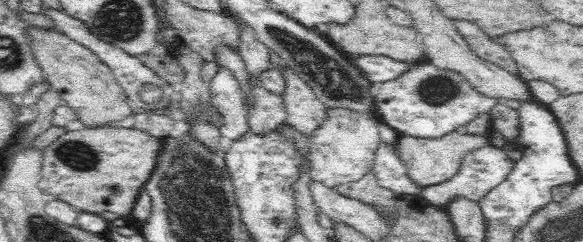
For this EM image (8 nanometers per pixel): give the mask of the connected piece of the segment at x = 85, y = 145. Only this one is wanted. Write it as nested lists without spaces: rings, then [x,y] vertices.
[[[106,125],[87,126],[81,130],[70,130],[55,136],[40,152],[40,177],[37,187],[44,192],[44,202],[60,199],[78,211],[99,214],[108,210],[126,218],[132,210],[132,202],[148,180],[154,158],[160,148],[156,137],[138,130],[110,127]]]

